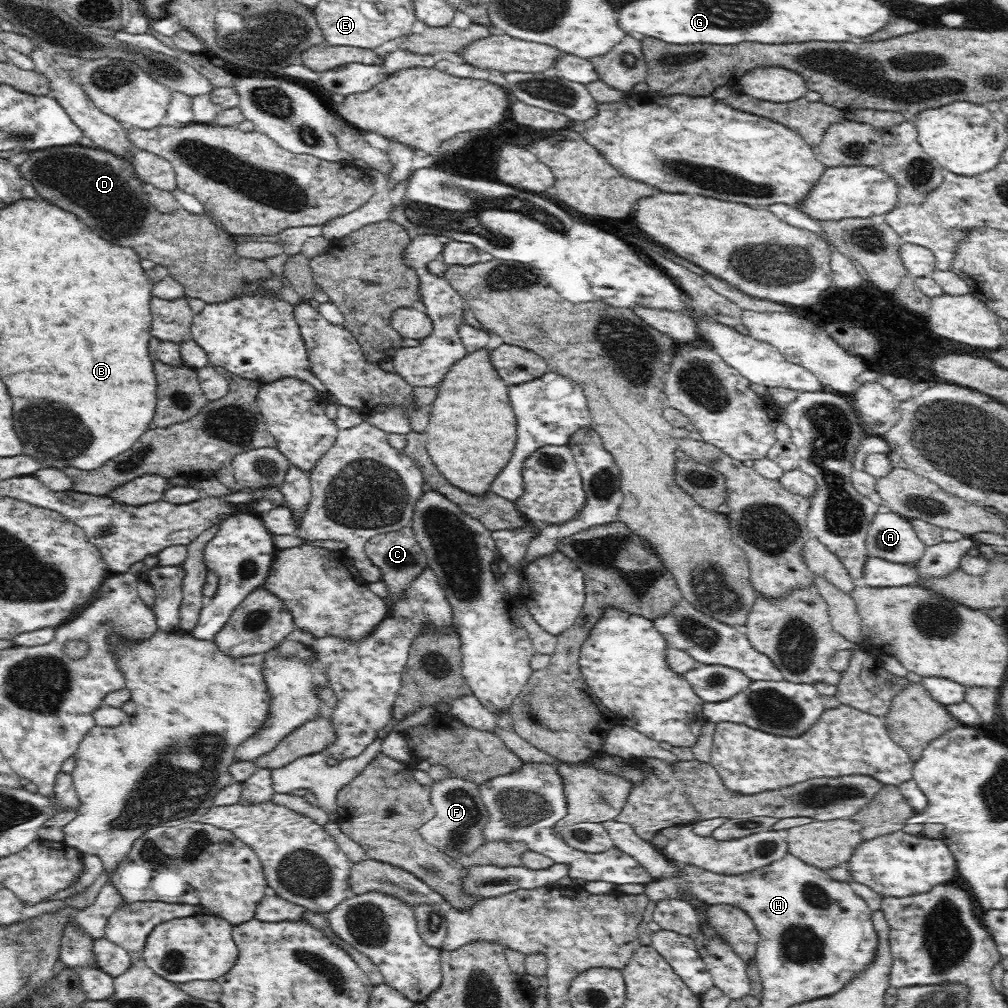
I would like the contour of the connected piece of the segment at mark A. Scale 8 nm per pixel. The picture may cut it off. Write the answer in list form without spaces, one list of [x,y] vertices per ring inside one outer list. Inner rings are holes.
[[[891,511],[873,517],[866,538],[868,556],[906,564],[918,560],[926,548],[908,519]]]

